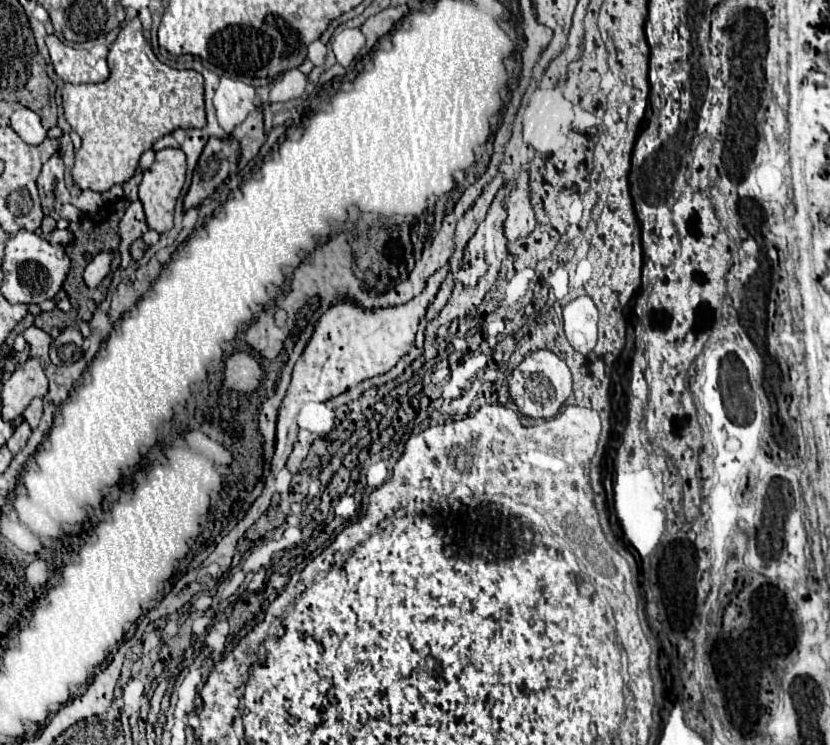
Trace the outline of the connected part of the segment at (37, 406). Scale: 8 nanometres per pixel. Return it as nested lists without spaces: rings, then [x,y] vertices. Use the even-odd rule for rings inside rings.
[[[34,398],[30,402],[30,406],[24,410],[24,420],[30,424],[30,428],[34,430],[40,422],[40,416],[42,416],[42,400],[40,398]]]

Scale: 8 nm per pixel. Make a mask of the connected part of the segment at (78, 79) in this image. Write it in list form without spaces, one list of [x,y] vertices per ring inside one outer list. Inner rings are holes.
[[[56,36],[46,38],[50,58],[56,74],[70,84],[98,84],[110,76],[107,56],[110,46],[103,42],[102,36],[86,42],[86,50],[78,50],[71,44],[62,44]],[[93,48],[96,62],[88,62],[88,52]]]

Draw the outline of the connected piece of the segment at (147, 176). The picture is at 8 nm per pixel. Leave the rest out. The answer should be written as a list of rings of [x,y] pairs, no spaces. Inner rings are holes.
[[[164,148],[156,152],[154,164],[144,172],[144,180],[140,184],[140,202],[144,204],[148,228],[156,230],[158,234],[168,232],[172,228],[174,206],[182,192],[184,178],[186,178],[186,154],[180,148]]]

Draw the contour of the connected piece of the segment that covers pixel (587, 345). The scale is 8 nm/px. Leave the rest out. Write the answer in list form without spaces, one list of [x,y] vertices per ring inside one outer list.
[[[578,296],[564,308],[564,332],[572,348],[580,354],[588,354],[596,346],[598,308],[590,296]]]

